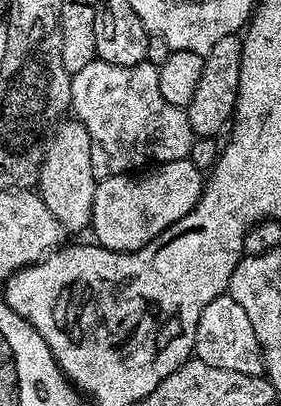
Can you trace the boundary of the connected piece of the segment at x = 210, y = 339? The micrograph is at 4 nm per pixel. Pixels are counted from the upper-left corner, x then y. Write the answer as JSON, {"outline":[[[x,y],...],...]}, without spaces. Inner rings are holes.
{"outline":[[[224,292],[205,304],[205,312],[201,312],[201,320],[197,320],[193,354],[205,360],[205,364],[213,364],[213,368],[225,368],[225,372],[245,372],[245,376],[260,376],[264,373],[263,349],[257,344],[257,332],[253,332],[249,316],[245,316],[241,304],[233,300],[230,292]]]}

